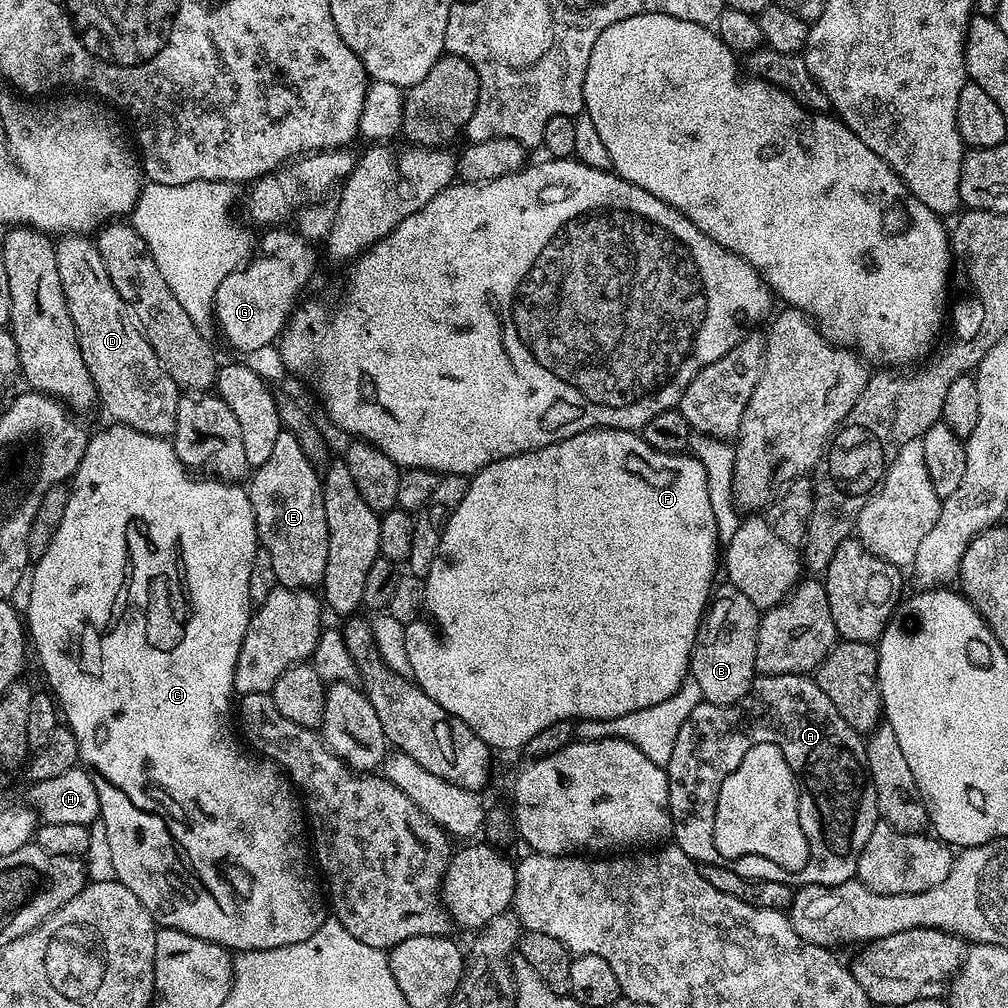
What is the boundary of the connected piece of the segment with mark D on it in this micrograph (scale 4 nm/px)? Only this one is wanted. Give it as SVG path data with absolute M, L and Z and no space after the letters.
M84 234L61 235L55 246L62 294L66 294L66 306L82 350L82 362L86 362L86 370L90 370L99 403L104 403L105 410L117 424L125 424L142 434L171 437L176 429L181 389L160 365L160 359L122 294L114 290L102 254Z

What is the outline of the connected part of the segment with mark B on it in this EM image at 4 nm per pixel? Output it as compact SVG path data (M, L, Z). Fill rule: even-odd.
M724 582L715 589L715 599L705 611L704 621L692 647L690 678L698 682L704 700L709 704L738 704L756 679L756 651L761 609L746 598L733 584Z

